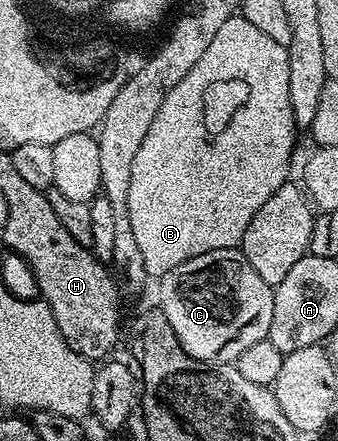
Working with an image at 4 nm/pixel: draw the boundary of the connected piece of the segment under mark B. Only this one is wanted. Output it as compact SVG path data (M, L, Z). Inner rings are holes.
M233 16L221 25L220 32L212 39L212 44L204 51L196 66L175 87L167 92L160 110L144 136L136 158L132 161L131 187L128 191L128 216L131 217L132 233L136 236L137 246L144 256L144 268L147 275L161 276L172 272L176 264L192 260L192 256L204 256L204 252L216 252L216 248L238 248L242 245L244 232L260 207L268 201L268 196L276 192L291 177L290 157L294 154L294 134L296 127L292 120L292 108L288 100L288 50L278 46L276 40L264 36L253 24L248 24L241 16Z

